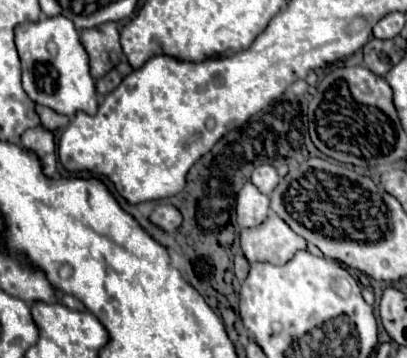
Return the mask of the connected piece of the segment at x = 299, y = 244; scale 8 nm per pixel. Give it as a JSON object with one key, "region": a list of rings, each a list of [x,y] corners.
{"region":[[[276,213],[252,229],[242,229],[240,245],[250,263],[268,261],[272,265],[288,263],[298,251],[306,249],[306,239],[294,233]]]}

